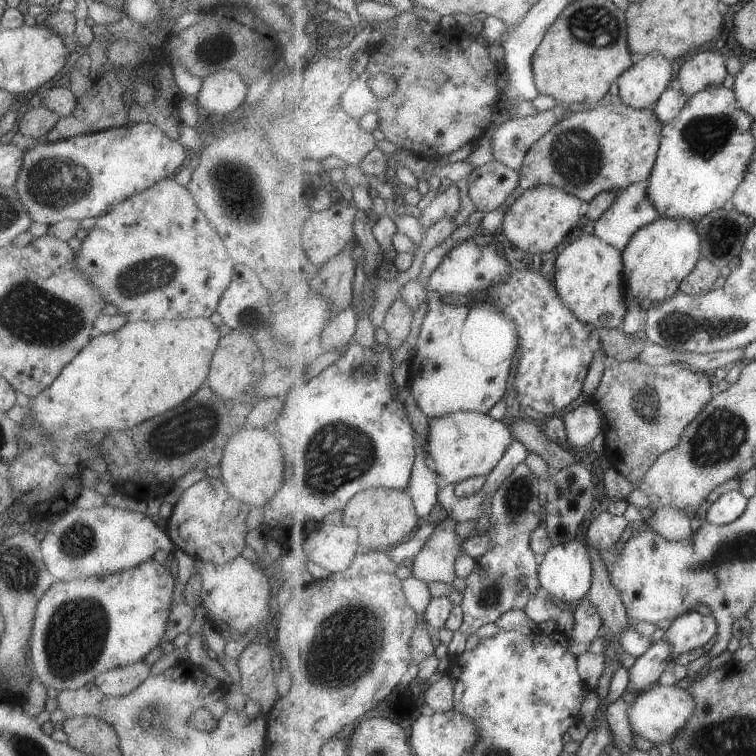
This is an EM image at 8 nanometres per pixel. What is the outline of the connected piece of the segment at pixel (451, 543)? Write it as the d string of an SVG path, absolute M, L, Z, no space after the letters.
M444 520L414 558L413 574L428 583L453 585L458 580L456 560L464 555L464 538L458 536L458 523L456 520Z

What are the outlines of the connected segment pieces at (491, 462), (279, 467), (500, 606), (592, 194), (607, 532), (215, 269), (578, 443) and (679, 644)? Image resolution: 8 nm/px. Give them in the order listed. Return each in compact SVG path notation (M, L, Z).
M462 411L432 419L428 452L443 486L458 485L470 478L489 477L516 441L510 426L490 414Z
M244 426L237 430L224 446L220 471L230 496L251 508L264 507L284 484L284 452L273 428Z
M523 463L494 496L494 528L488 532L494 546L484 556L476 559L476 570L466 579L467 586L463 592L465 599L461 604L465 622L455 633L450 645L450 655L460 657L467 650L468 638L474 636L480 628L490 623L497 624L504 614L524 609L538 597L543 558L532 549L532 538L545 517L546 508L540 504L540 478L527 463Z
M619 100L570 114L530 148L520 171L519 186L525 191L542 184L558 186L587 204L602 192L620 192L636 182L651 179L663 144L664 128L652 108L636 109Z
M609 510L589 525L586 535L594 548L598 548L601 552L608 552L622 540L630 524L625 515L614 515Z
M174 176L166 178L166 180L160 180L158 184L154 184L154 187L148 188L148 190L144 190L140 194L134 194L132 198L128 198L128 200L121 204L116 204L114 208L110 208L108 212L98 217L94 228L89 230L88 236L82 241L82 246L80 246L80 250L76 255L76 268L98 288L98 292L102 294L102 298L106 300L106 303L116 306L121 315L125 315L128 321L162 321L195 317L209 318L214 312L217 313L218 304L224 292L226 292L226 288L230 286L230 280L234 276L235 268L232 262L232 258L228 255L225 241L214 231L214 228L208 223L206 216L197 208L197 204L194 204L194 200L192 200L192 196L187 188L180 186Z
M592 401L568 412L564 418L568 427L567 445L574 450L592 444L604 430L605 416Z
M689 612L676 619L667 630L664 639L674 644L674 659L684 652L692 652L706 646L719 634L720 622L713 616Z

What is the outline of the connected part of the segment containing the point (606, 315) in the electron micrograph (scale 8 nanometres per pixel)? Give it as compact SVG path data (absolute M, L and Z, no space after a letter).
M595 233L584 235L561 253L556 260L558 291L582 322L594 329L620 329L628 316L628 288L624 251Z

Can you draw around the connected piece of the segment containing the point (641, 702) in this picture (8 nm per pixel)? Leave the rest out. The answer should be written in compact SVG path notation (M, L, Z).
M652 686L649 690L630 698L630 724L636 736L651 741L656 746L663 742L674 743L674 736L680 728L688 726L692 716L696 714L698 702L692 692L678 686Z

